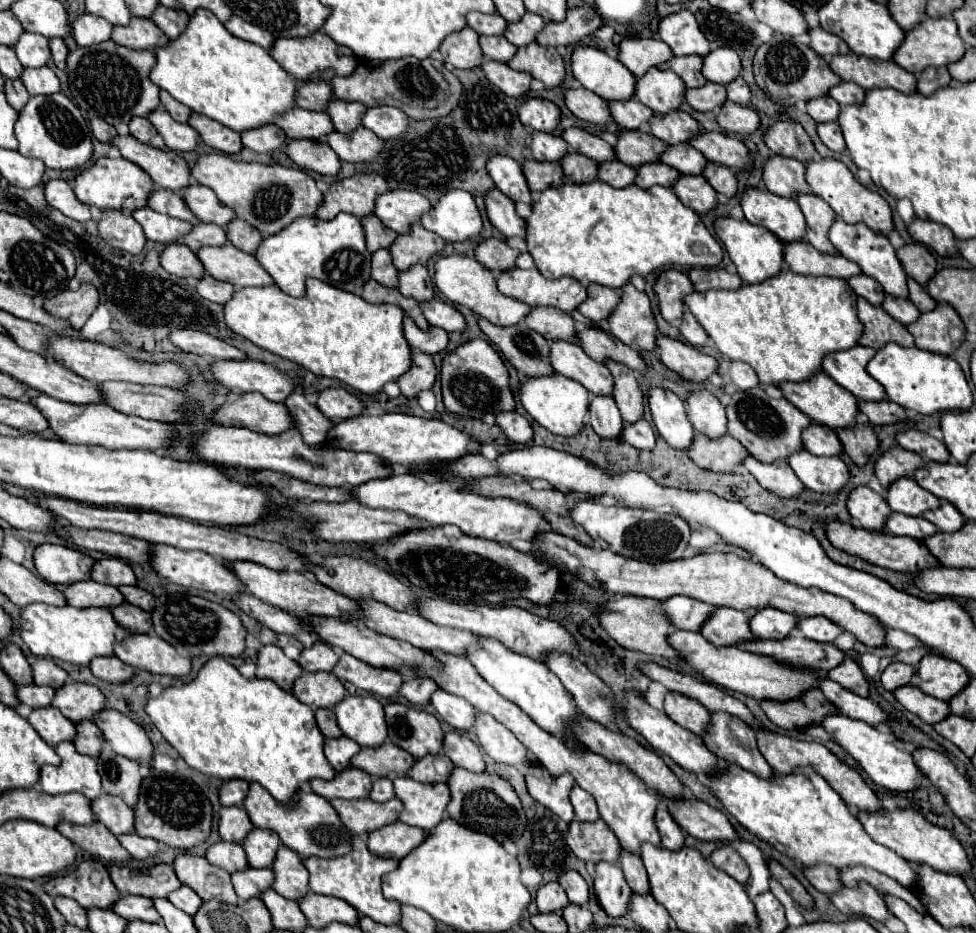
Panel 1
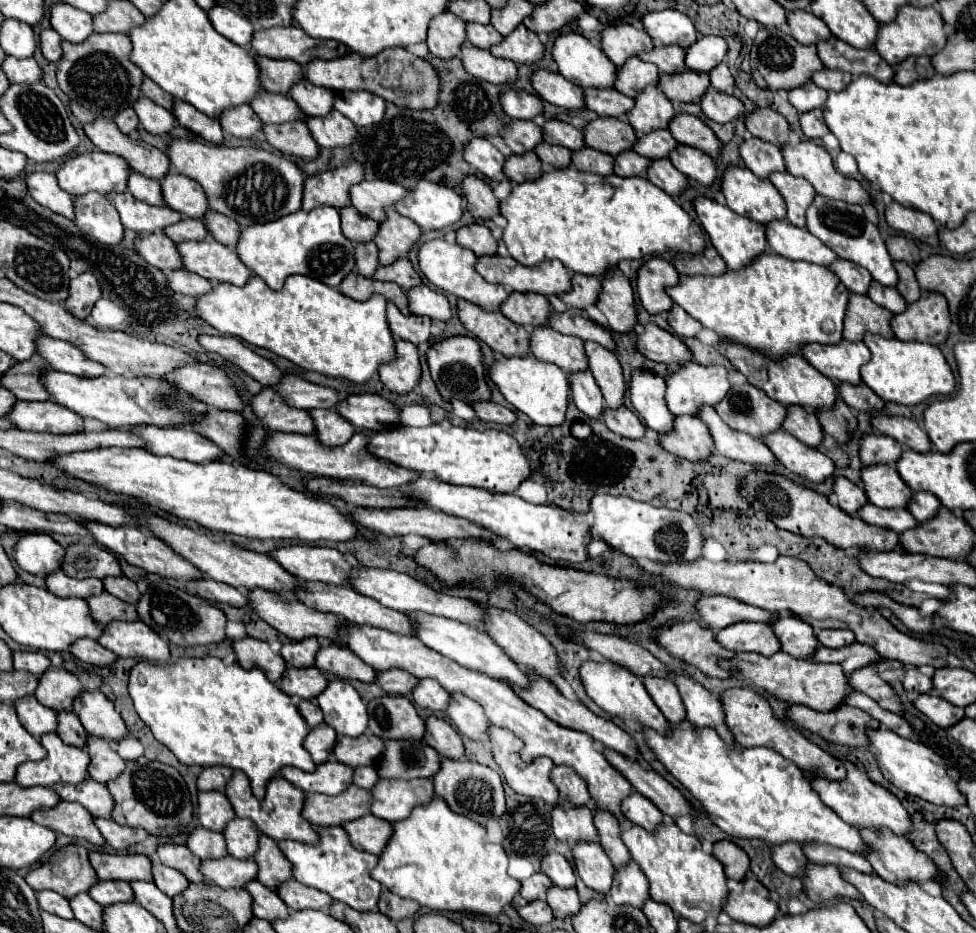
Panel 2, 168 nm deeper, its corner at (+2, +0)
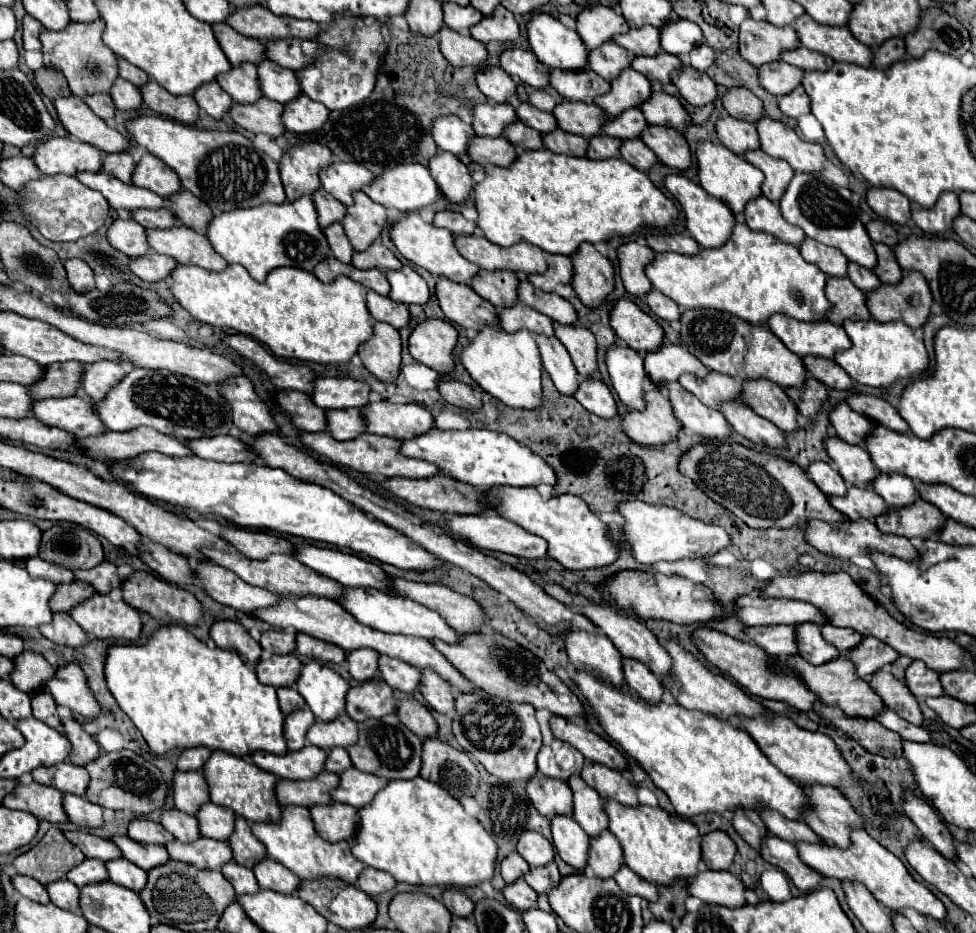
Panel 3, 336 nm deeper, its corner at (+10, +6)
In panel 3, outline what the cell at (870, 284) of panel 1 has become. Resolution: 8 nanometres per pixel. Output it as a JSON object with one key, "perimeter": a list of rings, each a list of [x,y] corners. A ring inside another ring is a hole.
{"perimeter":[[[805,239],[805,245],[799,247],[801,255],[805,261],[817,265],[825,275],[829,277],[847,277],[847,257],[833,249],[833,247],[825,247],[819,241],[813,239]]]}

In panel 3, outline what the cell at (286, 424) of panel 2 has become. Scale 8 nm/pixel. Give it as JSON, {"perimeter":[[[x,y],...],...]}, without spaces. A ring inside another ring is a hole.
{"perimeter":[[[279,391],[277,393],[277,405],[281,413],[285,413],[295,427],[301,431],[325,431],[325,411],[313,405],[309,395],[301,391]]]}

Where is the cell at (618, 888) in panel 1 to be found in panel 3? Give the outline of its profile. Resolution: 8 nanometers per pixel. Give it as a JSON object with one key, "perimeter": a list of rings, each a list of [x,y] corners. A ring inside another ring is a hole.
{"perimeter":[[[553,817],[551,829],[553,829],[553,845],[559,857],[577,871],[583,871],[589,861],[589,845],[591,845],[589,835],[571,817]]]}

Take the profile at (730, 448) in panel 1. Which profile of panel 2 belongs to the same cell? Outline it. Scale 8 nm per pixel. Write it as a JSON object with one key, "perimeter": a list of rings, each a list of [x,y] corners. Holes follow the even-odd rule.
{"perimeter":[[[677,415],[673,429],[659,435],[659,443],[665,451],[689,461],[707,459],[713,447],[709,429],[693,415]]]}

